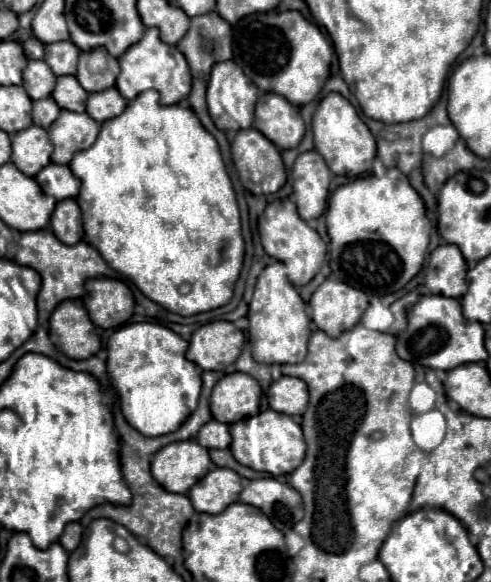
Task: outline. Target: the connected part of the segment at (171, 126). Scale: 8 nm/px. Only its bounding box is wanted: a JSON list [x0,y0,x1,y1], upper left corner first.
[69,90,245,316]

